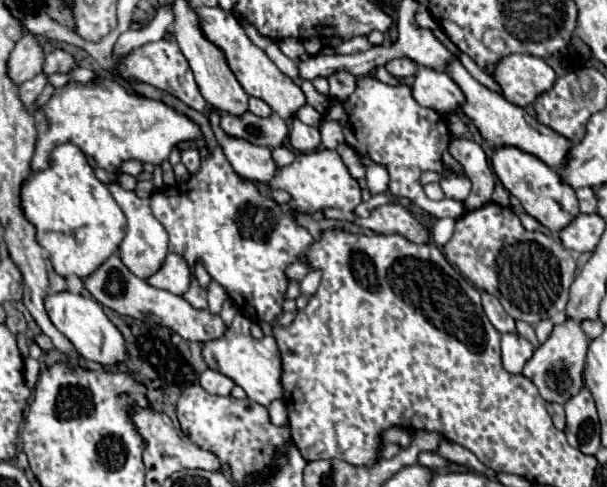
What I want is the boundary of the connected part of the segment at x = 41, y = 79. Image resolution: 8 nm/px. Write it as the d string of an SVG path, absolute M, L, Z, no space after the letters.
M41 72L41 74L37 74L33 80L27 80L25 84L21 84L19 86L19 96L21 96L21 100L31 108L31 104L35 102L35 98L43 92L43 88L47 86L47 74L45 72Z

